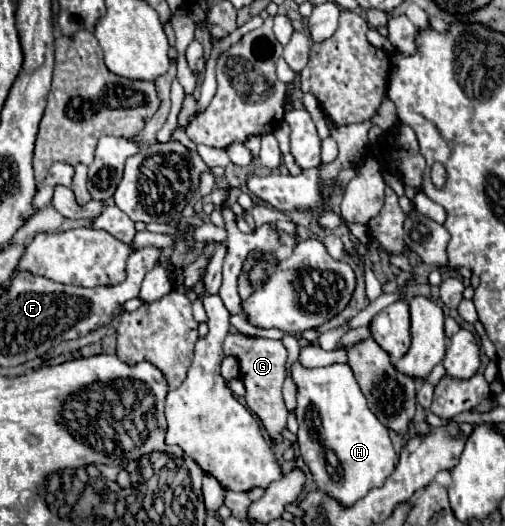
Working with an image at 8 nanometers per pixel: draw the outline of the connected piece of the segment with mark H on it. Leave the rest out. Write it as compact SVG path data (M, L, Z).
M300 362L292 366L292 378L298 388L298 450L304 460L304 464L310 468L312 482L318 490L326 492L328 496L336 498L344 508L356 504L360 498L364 498L372 488L380 488L386 478L392 474L396 466L396 452L390 442L388 428L380 424L380 420L370 412L366 406L366 398L360 392L360 386L352 374L352 368L348 364L332 364L324 368L304 368Z

